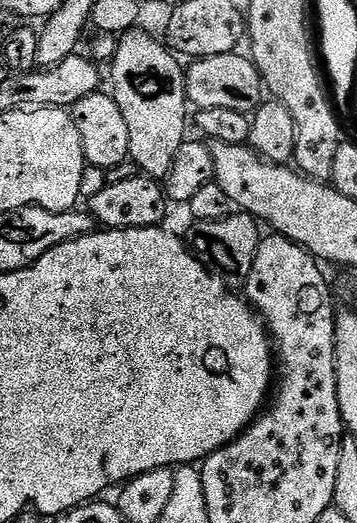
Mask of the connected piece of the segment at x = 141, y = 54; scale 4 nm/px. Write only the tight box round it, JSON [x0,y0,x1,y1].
[109,31,189,178]

